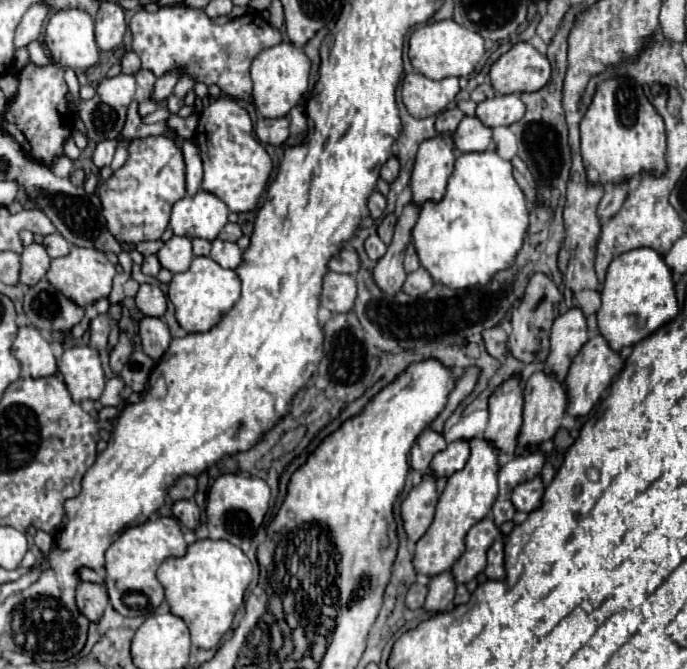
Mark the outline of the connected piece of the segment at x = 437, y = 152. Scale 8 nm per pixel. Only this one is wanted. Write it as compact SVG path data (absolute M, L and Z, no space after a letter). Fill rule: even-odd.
M438 135L420 145L410 181L414 205L422 207L426 201L442 201L454 159L456 149L450 135Z

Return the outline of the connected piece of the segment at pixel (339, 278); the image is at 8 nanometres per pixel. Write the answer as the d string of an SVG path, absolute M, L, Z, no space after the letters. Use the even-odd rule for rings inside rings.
M326 273L320 305L330 309L332 313L348 313L356 299L356 281L352 275L342 273Z

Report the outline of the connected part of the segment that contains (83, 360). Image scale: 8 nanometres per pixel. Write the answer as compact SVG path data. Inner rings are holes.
M84 345L84 347L68 347L58 361L58 369L64 377L74 403L84 399L96 401L106 383L106 375L98 357L98 351Z

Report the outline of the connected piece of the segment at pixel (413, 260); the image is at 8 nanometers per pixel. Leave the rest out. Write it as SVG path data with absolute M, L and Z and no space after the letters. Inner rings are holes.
M410 243L410 245L406 247L406 261L404 261L404 269L406 269L408 273L412 273L412 271L416 271L418 267L420 267L420 261L418 261L418 255L416 255L414 245Z

